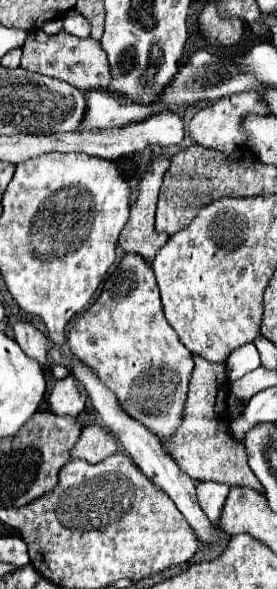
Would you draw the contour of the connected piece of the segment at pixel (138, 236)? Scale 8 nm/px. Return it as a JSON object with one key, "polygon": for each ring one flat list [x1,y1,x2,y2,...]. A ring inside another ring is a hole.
{"polygon":[[158,156,152,160,152,164,148,166,148,170,142,174,140,184,138,184,138,198,136,202,132,202,130,208,130,218,126,222,126,226,120,232,120,246,124,252,134,252,144,256,144,260,152,262,152,258,156,256,156,252,166,244,166,240,170,238,168,234,156,232,154,230,154,212,156,212,156,200,158,200,158,190,162,186,162,178,166,174,166,170,170,168,170,156]]}

